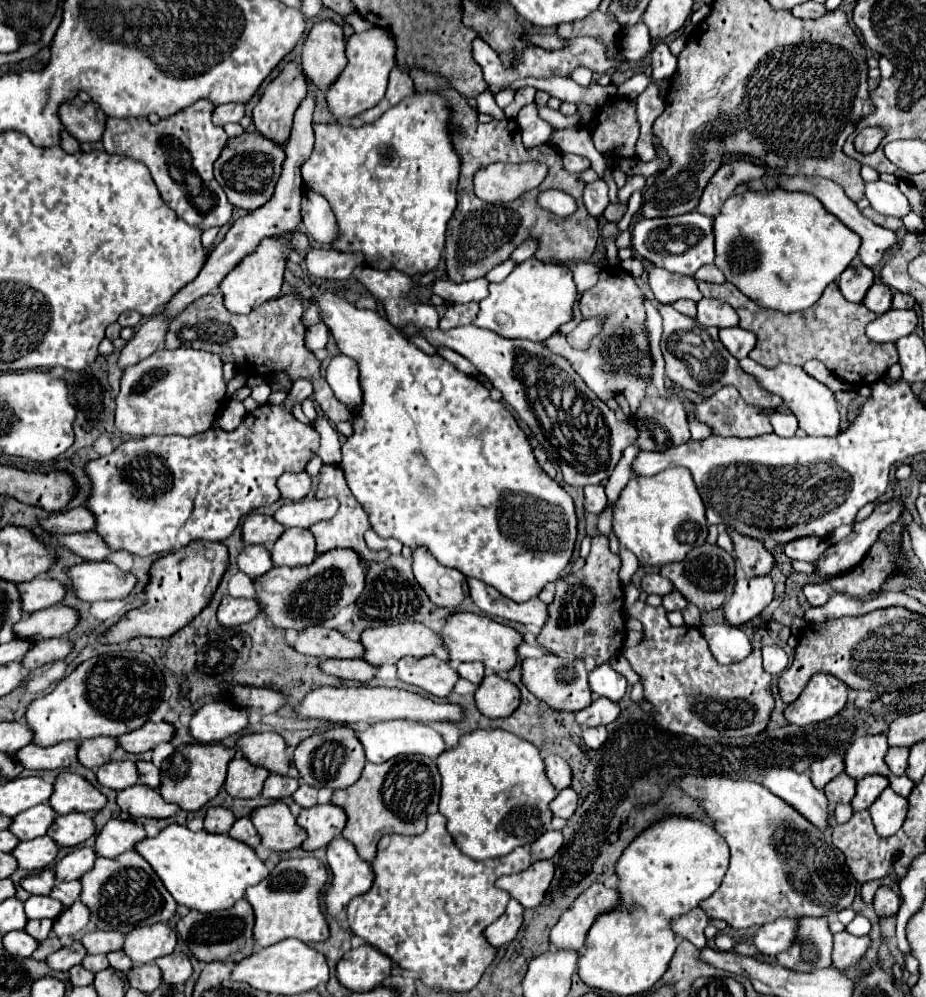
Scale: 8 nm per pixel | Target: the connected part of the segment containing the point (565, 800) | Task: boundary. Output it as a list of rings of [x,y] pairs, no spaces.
[[[568,787],[568,789],[562,789],[558,793],[558,797],[550,805],[550,809],[552,809],[552,813],[556,817],[570,819],[574,815],[574,811],[576,811],[576,805],[578,805],[578,795],[576,795],[576,791],[572,787]]]

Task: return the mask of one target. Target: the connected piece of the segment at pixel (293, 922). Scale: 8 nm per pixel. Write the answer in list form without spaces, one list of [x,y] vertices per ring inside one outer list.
[[[316,857],[302,859],[282,859],[270,875],[254,887],[248,887],[246,899],[254,907],[254,941],[258,947],[274,945],[282,939],[296,937],[304,943],[326,941],[330,937],[328,921],[318,903],[320,891],[328,881],[328,869]]]

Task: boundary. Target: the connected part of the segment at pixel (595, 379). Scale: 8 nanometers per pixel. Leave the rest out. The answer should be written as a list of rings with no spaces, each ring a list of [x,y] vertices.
[[[606,267],[600,271],[598,283],[584,291],[580,297],[580,311],[584,319],[602,317],[602,331],[590,341],[586,351],[572,349],[566,343],[566,335],[554,333],[544,343],[552,353],[570,361],[574,371],[584,379],[584,383],[598,395],[598,399],[608,401],[616,395],[624,395],[630,403],[630,409],[638,409],[640,401],[646,397],[646,389],[650,383],[650,369],[654,359],[650,355],[650,341],[646,335],[646,311],[642,305],[644,293],[638,283],[628,275],[622,267]]]

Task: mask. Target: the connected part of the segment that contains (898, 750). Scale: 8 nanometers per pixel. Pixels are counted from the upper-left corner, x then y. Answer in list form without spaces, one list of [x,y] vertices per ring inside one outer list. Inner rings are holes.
[[[890,747],[886,753],[886,765],[894,775],[904,775],[908,763],[908,749],[904,747]]]

